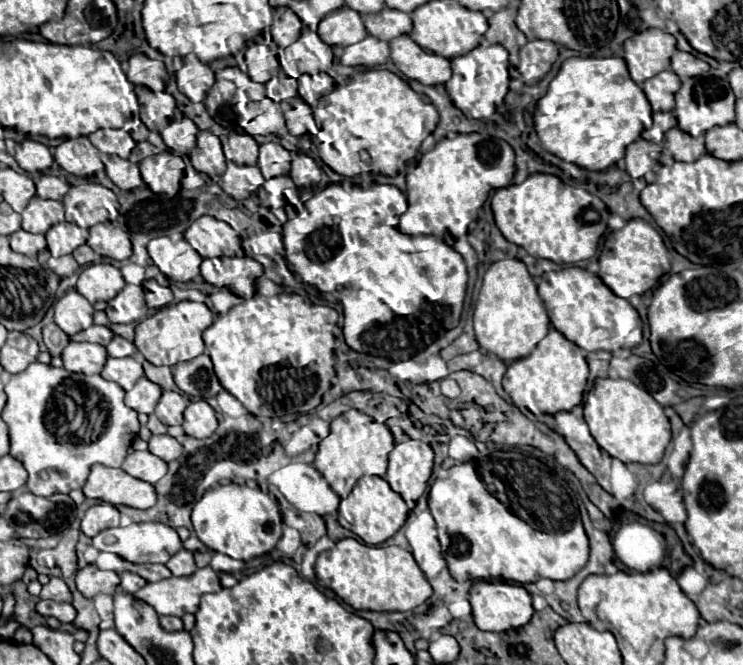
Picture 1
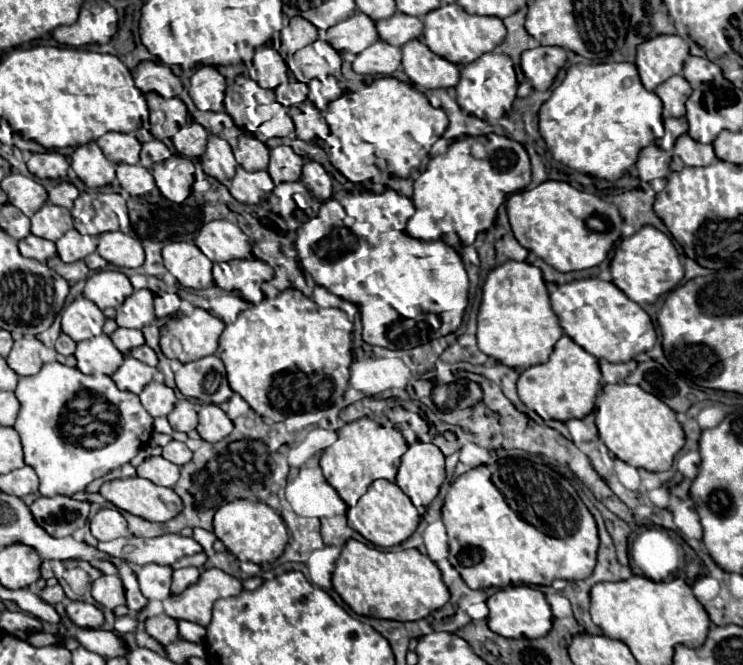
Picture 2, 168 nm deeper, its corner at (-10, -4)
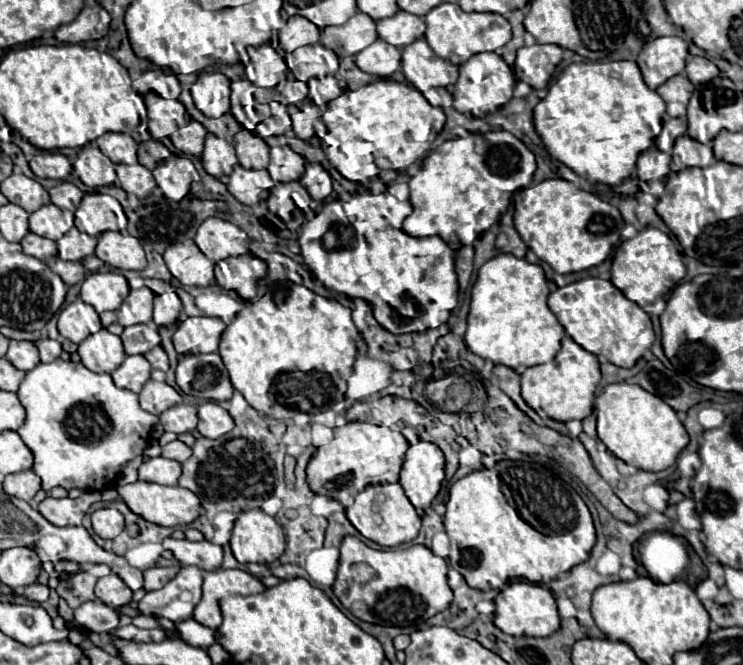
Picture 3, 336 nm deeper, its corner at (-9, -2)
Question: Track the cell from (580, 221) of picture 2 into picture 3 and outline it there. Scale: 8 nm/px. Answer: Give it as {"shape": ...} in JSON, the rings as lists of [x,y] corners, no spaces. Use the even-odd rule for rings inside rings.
{"shape":[[[555,178],[515,192],[515,228],[523,242],[547,262],[557,274],[581,272],[599,266],[619,242],[623,218],[619,210],[595,194],[575,188],[571,182]]]}

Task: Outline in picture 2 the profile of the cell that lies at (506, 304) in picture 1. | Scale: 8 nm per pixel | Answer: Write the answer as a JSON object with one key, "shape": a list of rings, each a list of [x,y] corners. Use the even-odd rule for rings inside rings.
{"shape":[[[510,260],[488,274],[478,314],[478,348],[484,354],[512,368],[530,368],[548,360],[562,334],[542,272],[536,266]]]}

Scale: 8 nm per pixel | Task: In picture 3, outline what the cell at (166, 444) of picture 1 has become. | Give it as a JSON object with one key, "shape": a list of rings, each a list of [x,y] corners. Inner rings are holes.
{"shape":[[[175,440],[175,442],[169,442],[167,446],[163,446],[163,456],[177,460],[177,462],[185,462],[191,456],[191,448],[185,446],[183,442]]]}

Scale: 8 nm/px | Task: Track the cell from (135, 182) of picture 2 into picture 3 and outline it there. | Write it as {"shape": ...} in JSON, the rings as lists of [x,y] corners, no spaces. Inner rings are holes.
{"shape":[[[119,164],[117,166],[117,178],[121,188],[127,194],[135,194],[137,198],[147,198],[151,194],[151,190],[155,188],[155,178],[151,174],[151,170],[147,170],[141,164]]]}

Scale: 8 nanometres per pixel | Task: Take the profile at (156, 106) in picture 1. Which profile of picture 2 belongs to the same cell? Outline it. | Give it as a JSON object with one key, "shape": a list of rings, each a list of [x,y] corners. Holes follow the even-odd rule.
{"shape":[[[148,92],[146,101],[150,132],[156,139],[171,138],[179,128],[187,124],[188,110],[178,97],[166,99],[156,96],[156,92]]]}

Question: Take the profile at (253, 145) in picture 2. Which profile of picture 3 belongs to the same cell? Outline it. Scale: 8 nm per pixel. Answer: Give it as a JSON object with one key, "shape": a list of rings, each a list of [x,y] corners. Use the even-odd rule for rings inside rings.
{"shape":[[[241,130],[235,134],[235,150],[237,160],[243,168],[267,168],[269,166],[269,146],[263,138],[257,134],[251,134],[249,130]]]}

